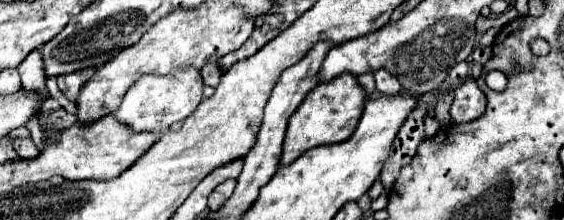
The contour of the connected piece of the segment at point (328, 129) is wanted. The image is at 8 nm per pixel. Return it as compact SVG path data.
M346 72L328 84L326 82L318 84L312 92L308 92L308 96L304 98L304 102L300 104L300 108L292 114L292 118L288 122L282 166L292 164L298 156L302 156L310 148L348 140L360 122L366 100L368 100L368 94L364 92L364 88L360 86L360 82L354 74Z

